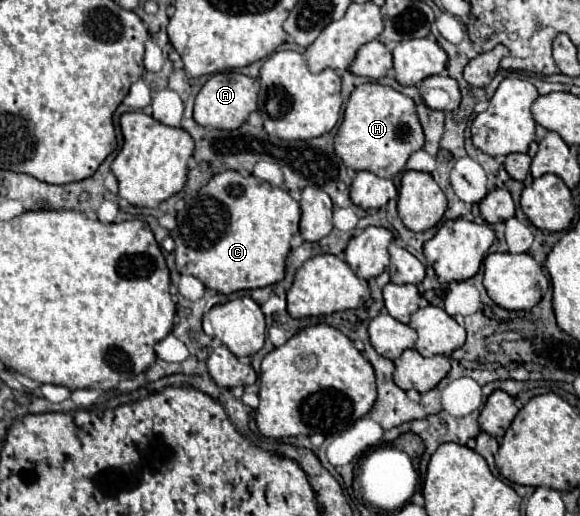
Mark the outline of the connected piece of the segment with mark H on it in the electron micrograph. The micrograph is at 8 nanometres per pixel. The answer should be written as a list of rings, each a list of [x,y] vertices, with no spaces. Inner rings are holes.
[[[360,84],[348,98],[344,120],[334,138],[334,150],[352,170],[368,170],[380,178],[394,178],[404,170],[412,152],[424,146],[424,132],[416,116],[414,100],[390,86]]]

